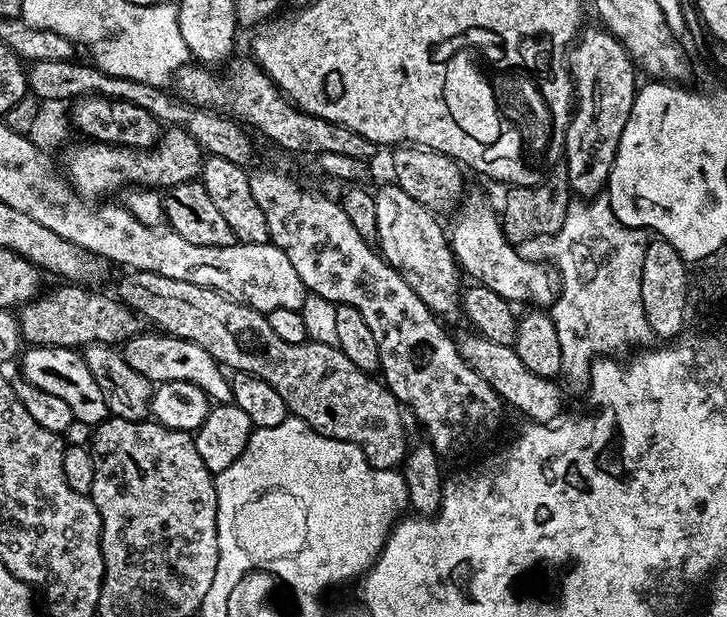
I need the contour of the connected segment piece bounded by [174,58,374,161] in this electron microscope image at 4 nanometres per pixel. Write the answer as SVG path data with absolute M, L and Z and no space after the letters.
M236 59L227 61L226 67L220 70L225 72L213 70L199 62L182 65L174 75L175 95L185 104L227 114L245 125L253 124L262 135L269 136L278 147L285 148L288 152L309 152L313 158L319 157L323 152L329 152L365 161L369 159L369 155L374 151L371 140L346 126L303 112L280 91L255 59Z

